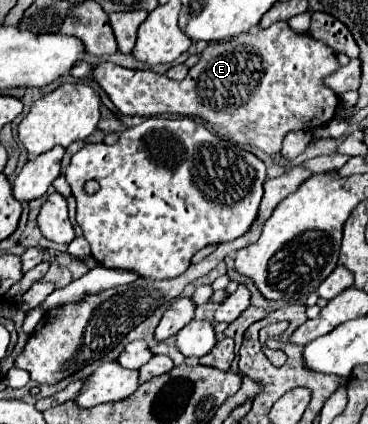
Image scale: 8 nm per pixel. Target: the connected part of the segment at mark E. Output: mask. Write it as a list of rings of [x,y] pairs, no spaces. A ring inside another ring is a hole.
[[[277,21],[267,29],[253,29],[241,33],[229,41],[207,43],[201,51],[195,67],[189,69],[183,81],[171,81],[167,75],[159,75],[153,71],[135,71],[125,69],[113,63],[99,63],[93,69],[93,79],[107,91],[115,107],[123,115],[139,115],[139,117],[155,117],[163,113],[181,115],[181,117],[197,117],[211,125],[211,129],[237,145],[253,145],[273,155],[281,151],[281,141],[291,131],[313,131],[329,123],[335,117],[339,97],[333,89],[325,85],[325,79],[339,69],[337,53],[331,51],[329,45],[307,33],[295,33],[287,21]]]

